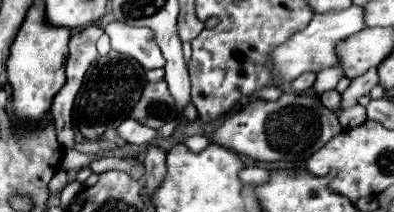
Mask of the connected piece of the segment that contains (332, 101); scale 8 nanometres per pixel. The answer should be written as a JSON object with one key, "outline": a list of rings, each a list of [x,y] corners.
{"outline":[[[336,89],[322,93],[322,95],[320,95],[320,101],[324,103],[324,107],[328,107],[328,109],[332,109],[332,111],[338,111],[338,109],[340,109],[340,93],[338,93]]]}

